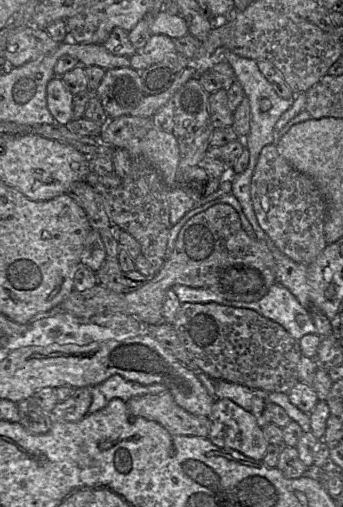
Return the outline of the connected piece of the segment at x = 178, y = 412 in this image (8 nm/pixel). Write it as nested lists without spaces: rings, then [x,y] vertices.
[[[168,391],[158,395],[136,396],[126,402],[133,416],[156,421],[173,435],[208,438],[210,434],[209,417],[187,412]]]

